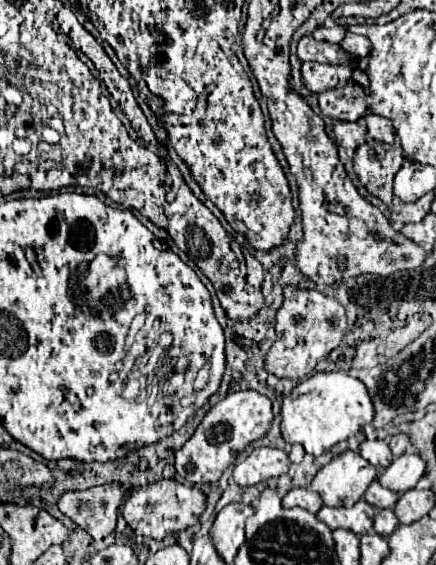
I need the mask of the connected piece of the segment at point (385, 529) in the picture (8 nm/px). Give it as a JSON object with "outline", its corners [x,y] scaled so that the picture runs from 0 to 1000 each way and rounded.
{"outline":[[[872,901],[858,915],[858,936],[876,950],[894,950],[913,929],[917,929],[913,915],[904,912],[899,901]]]}

